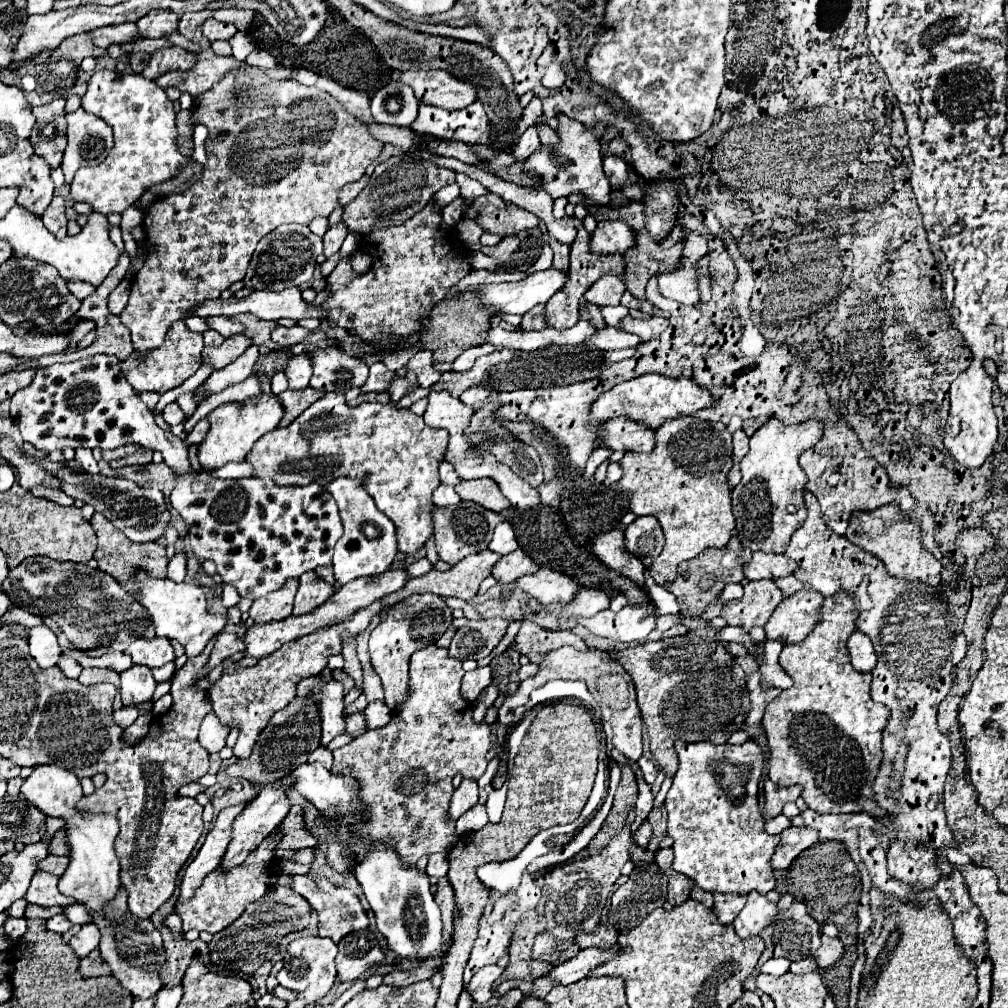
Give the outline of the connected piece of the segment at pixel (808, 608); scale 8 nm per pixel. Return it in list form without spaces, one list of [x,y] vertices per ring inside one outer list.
[[[804,588],[790,598],[784,598],[782,604],[772,612],[766,622],[766,638],[780,640],[782,644],[796,644],[806,638],[812,630],[812,624],[820,620],[818,608],[822,604],[820,592]]]

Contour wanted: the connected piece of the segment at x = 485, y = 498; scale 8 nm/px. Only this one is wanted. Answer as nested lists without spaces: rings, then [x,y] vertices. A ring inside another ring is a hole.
[[[476,478],[476,480],[462,480],[456,486],[456,492],[460,494],[462,500],[472,500],[492,512],[502,512],[508,510],[508,498],[502,496],[500,488],[496,488],[494,480],[488,478]]]

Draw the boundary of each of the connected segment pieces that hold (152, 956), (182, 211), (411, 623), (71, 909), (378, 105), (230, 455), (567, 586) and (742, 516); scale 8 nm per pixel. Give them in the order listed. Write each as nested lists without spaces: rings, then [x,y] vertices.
[[[120,886],[120,892],[116,892],[116,900],[108,904],[108,920],[100,920],[98,930],[102,934],[100,940],[100,952],[102,960],[110,966],[112,976],[120,980],[120,984],[132,992],[138,998],[150,998],[162,988],[162,982],[158,978],[158,970],[164,964],[164,946],[162,936],[152,924],[152,920],[140,920],[128,912],[128,890]]]
[[[264,70],[228,74],[212,90],[194,100],[194,124],[206,124],[210,138],[226,134],[222,142],[208,144],[208,164],[202,180],[184,194],[162,196],[144,212],[144,232],[148,258],[132,282],[126,308],[120,314],[122,324],[132,334],[138,362],[148,352],[164,344],[168,328],[176,320],[192,316],[192,308],[204,300],[214,300],[230,284],[244,278],[256,244],[280,224],[310,224],[314,218],[328,218],[340,206],[338,192],[344,184],[356,182],[378,158],[382,144],[372,138],[366,126],[348,114],[330,94],[302,86],[294,80],[270,80]]]
[[[416,594],[410,596],[398,604],[394,604],[384,620],[372,630],[370,634],[370,658],[376,674],[382,678],[382,686],[386,692],[386,704],[390,708],[396,708],[408,692],[408,660],[410,656],[428,646],[434,644],[436,638],[440,638],[452,624],[452,610],[444,604],[444,600],[436,594]]]
[[[78,902],[66,906],[64,916],[66,916],[72,924],[86,924],[86,922],[90,922],[90,914],[88,914],[88,912],[84,910],[84,906],[78,904]]]
[[[392,80],[374,94],[370,110],[380,124],[410,126],[418,114],[418,100],[410,86]]]
[[[262,394],[258,404],[246,402],[246,404],[226,404],[226,406],[216,408],[214,412],[208,414],[210,430],[198,446],[200,466],[208,472],[214,472],[214,470],[222,468],[228,462],[244,462],[248,452],[252,450],[254,442],[258,438],[262,438],[266,432],[274,430],[280,422],[282,414],[284,414],[284,410],[282,410],[282,406],[280,406],[280,402],[274,394],[272,396]]]
[[[540,568],[534,574],[520,576],[520,580],[516,580],[514,584],[540,604],[566,604],[576,596],[580,588],[572,578],[548,568]]]
[[[770,418],[750,438],[750,450],[740,462],[742,480],[732,490],[732,512],[736,516],[736,536],[750,550],[784,554],[790,536],[804,524],[804,486],[808,482],[806,472],[798,464],[798,456],[812,448],[822,438],[822,424],[808,420],[794,426],[784,426],[776,418]]]

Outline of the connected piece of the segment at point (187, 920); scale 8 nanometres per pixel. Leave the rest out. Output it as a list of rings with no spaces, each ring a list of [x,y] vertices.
[[[272,832],[254,852],[250,852],[246,856],[246,860],[234,868],[230,868],[226,874],[222,874],[222,868],[218,866],[214,872],[210,872],[202,886],[196,890],[194,898],[188,902],[178,904],[176,914],[182,918],[182,930],[206,930],[210,934],[216,934],[220,930],[224,930],[226,926],[230,926],[246,908],[246,904],[258,900],[264,896],[264,892],[268,890],[268,878],[274,874],[272,868],[272,860],[274,860],[274,848],[276,842],[280,840],[278,832]]]

